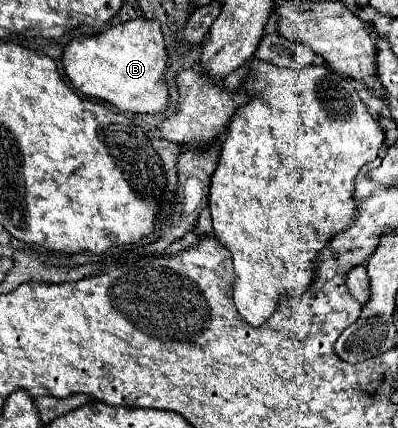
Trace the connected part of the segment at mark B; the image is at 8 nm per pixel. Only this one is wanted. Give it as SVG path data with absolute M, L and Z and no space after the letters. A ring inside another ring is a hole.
M136 19L124 25L114 25L102 35L92 35L92 37L82 37L80 41L72 41L64 49L62 61L70 83L86 97L104 99L120 111L142 113L142 115L156 115L168 107L170 95L168 95L168 85L164 83L164 75L168 71L168 53L166 53L166 45L158 21Z

